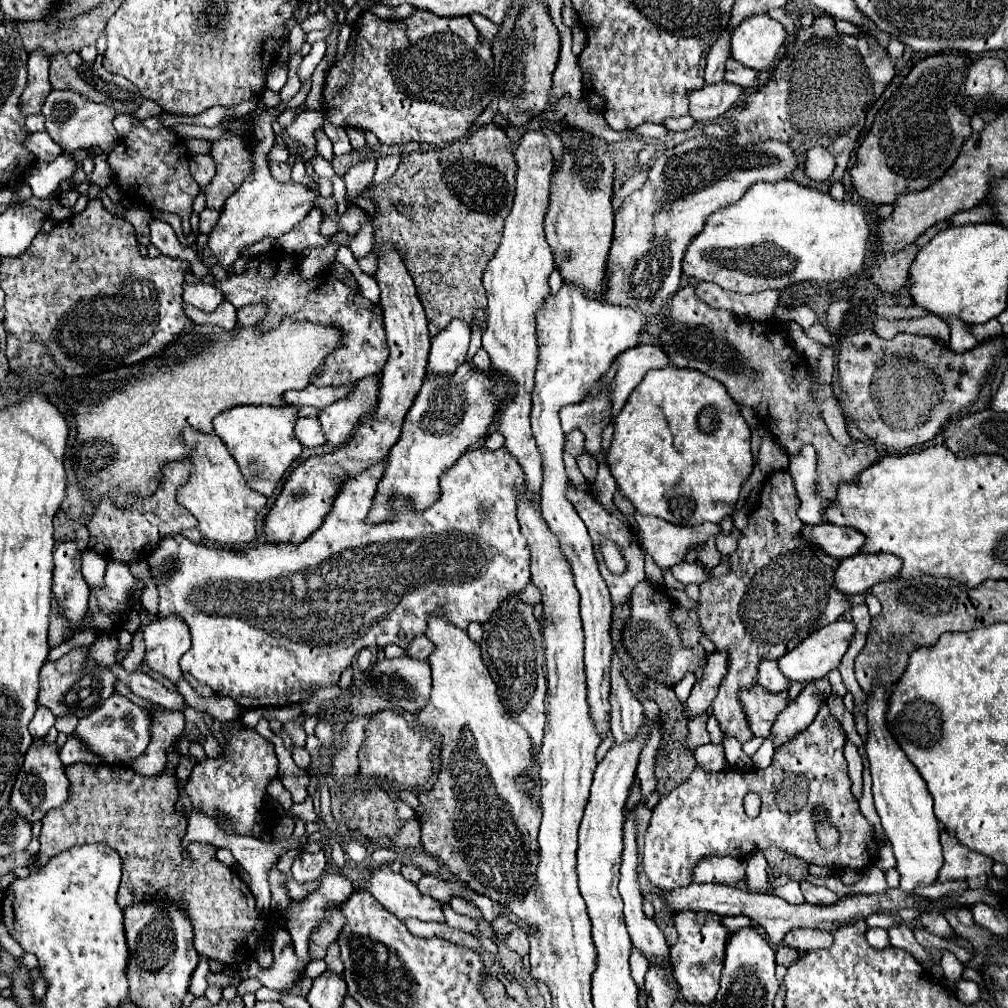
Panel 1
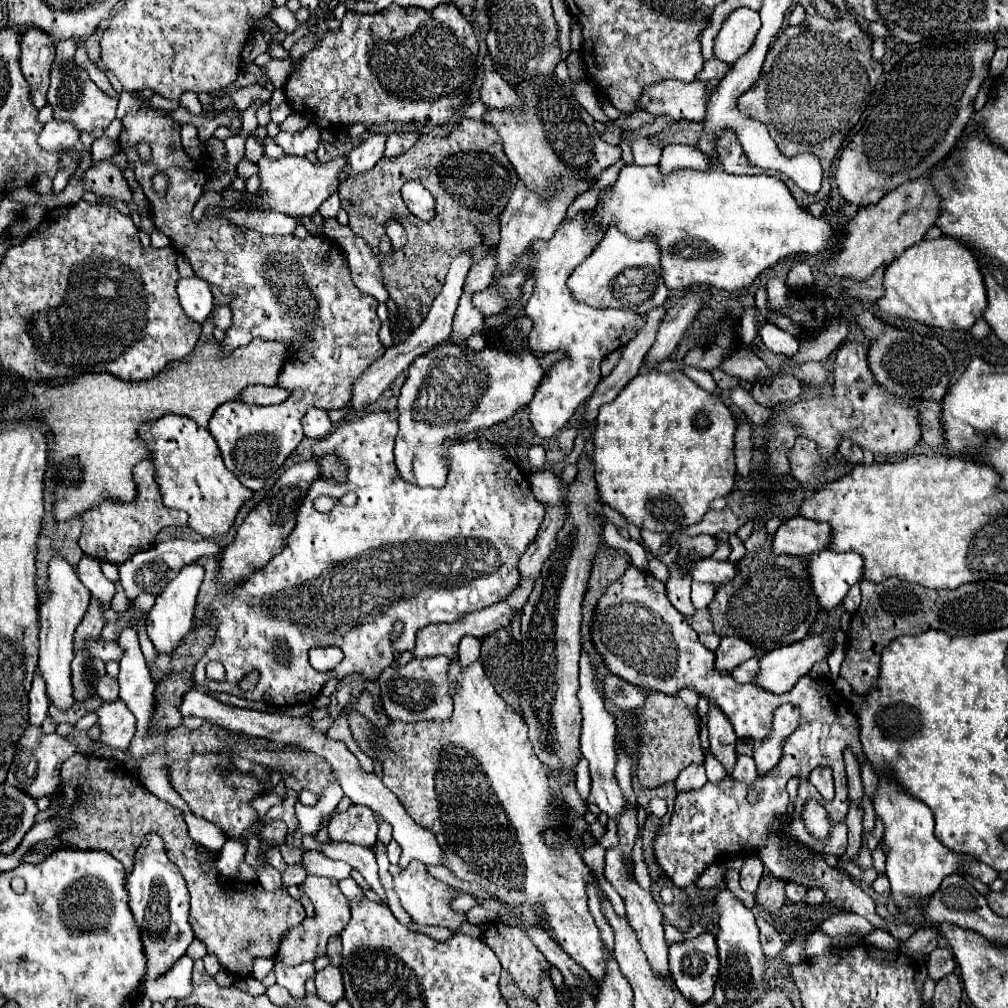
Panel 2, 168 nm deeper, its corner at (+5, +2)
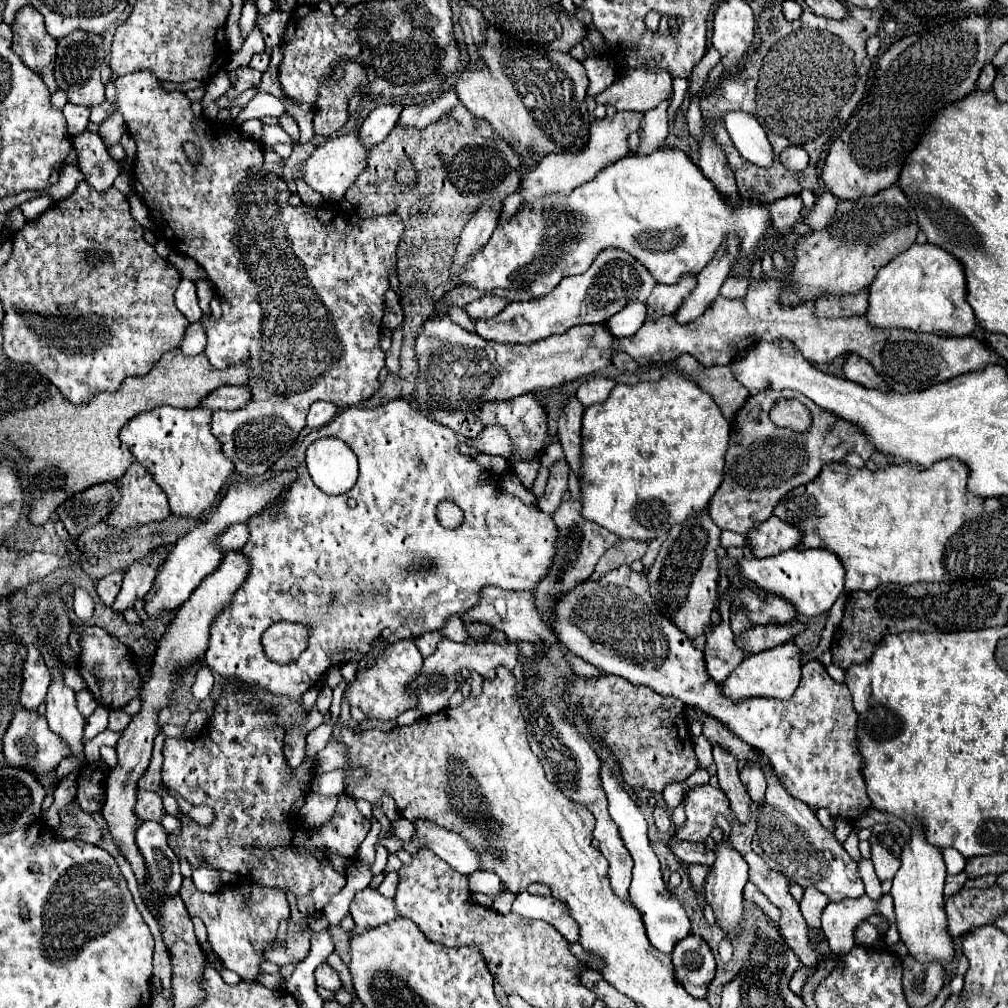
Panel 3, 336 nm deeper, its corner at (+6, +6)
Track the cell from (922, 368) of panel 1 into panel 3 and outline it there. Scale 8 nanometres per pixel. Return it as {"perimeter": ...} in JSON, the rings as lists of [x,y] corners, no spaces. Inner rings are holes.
{"perimeter":[[[765,390],[749,396],[731,424],[731,440],[725,456],[727,476],[711,498],[709,516],[721,530],[747,536],[749,530],[771,518],[773,508],[789,490],[811,482],[821,472],[823,464],[841,462],[847,452],[857,452],[863,460],[869,460],[875,452],[875,446],[859,426],[851,426],[847,420],[835,416],[833,412],[819,408],[799,392]],[[779,398],[797,398],[809,408],[813,416],[813,426],[809,432],[797,434],[771,422],[769,410]]]}

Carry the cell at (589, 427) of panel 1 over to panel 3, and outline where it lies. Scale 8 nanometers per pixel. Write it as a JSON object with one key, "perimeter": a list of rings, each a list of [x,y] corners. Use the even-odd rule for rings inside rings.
{"perimeter":[[[683,278],[683,282],[675,286],[657,284],[647,302],[647,318],[659,320],[663,316],[673,316],[679,308],[679,302],[683,300],[683,294],[687,294],[691,286],[695,286],[695,278]]]}

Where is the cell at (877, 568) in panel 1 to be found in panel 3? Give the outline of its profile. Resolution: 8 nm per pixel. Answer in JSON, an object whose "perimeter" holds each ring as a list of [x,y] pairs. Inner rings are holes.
{"perimeter":[[[785,550],[779,556],[769,558],[741,558],[731,560],[723,556],[717,560],[719,572],[729,576],[743,576],[753,580],[763,590],[773,590],[773,594],[783,594],[783,598],[791,598],[795,602],[799,616],[817,616],[829,612],[833,602],[843,592],[845,584],[845,566],[843,562],[829,550]]]}

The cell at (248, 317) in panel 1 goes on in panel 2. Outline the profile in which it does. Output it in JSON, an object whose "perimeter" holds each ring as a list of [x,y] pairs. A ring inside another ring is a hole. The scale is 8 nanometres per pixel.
{"perimeter":[[[216,306],[214,312],[212,312],[212,324],[214,328],[230,328],[230,322],[232,322],[232,314],[230,314],[230,308],[228,306]]]}

